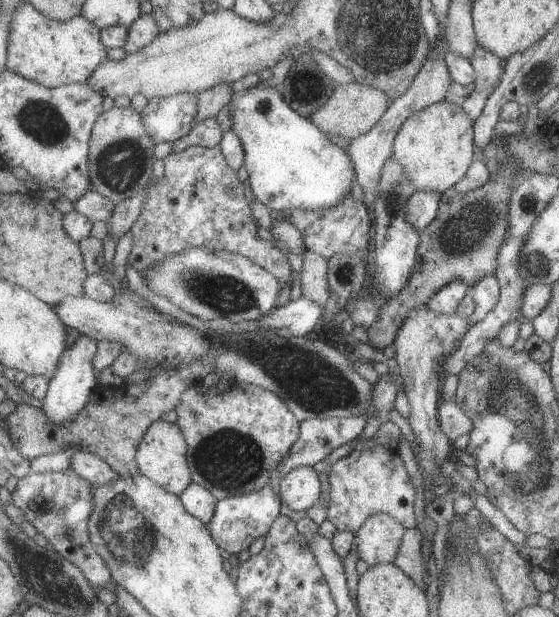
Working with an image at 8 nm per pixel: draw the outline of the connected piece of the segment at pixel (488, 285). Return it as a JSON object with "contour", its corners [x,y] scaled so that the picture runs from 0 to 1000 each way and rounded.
{"contour":[[[882,444],[864,447],[839,467],[837,475],[848,488],[846,507],[835,515],[837,527],[844,528],[886,498],[893,478],[891,455]]]}

